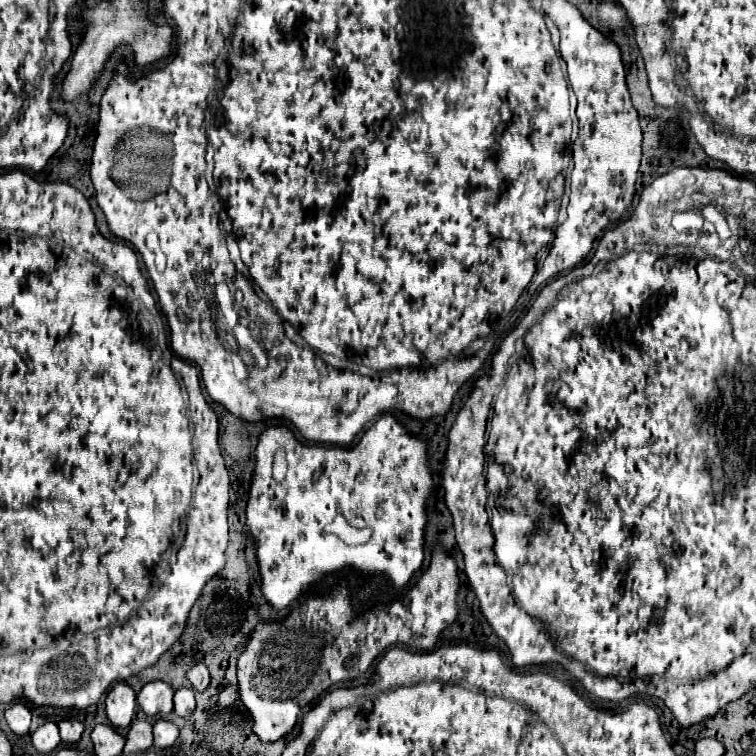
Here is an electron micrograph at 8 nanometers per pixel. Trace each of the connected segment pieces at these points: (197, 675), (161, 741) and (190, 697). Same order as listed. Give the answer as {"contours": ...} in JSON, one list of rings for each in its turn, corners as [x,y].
{"contours":[[[[197,662],[197,664],[187,672],[187,678],[189,678],[189,682],[193,684],[193,688],[195,688],[197,692],[205,692],[207,686],[211,684],[211,674],[209,674],[209,670],[207,670],[207,666],[205,666],[203,662]]],[[[157,720],[153,726],[153,736],[155,736],[157,748],[169,748],[179,738],[179,730],[175,724],[171,724],[167,720]]],[[[187,688],[175,690],[175,714],[187,718],[193,710],[195,710],[195,694],[193,694],[193,690],[187,690]]]]}

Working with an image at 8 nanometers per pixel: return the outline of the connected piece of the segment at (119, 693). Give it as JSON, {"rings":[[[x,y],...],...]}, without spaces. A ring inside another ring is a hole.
{"rings":[[[115,684],[107,694],[107,718],[115,728],[127,728],[135,714],[135,692],[127,684]]]}

